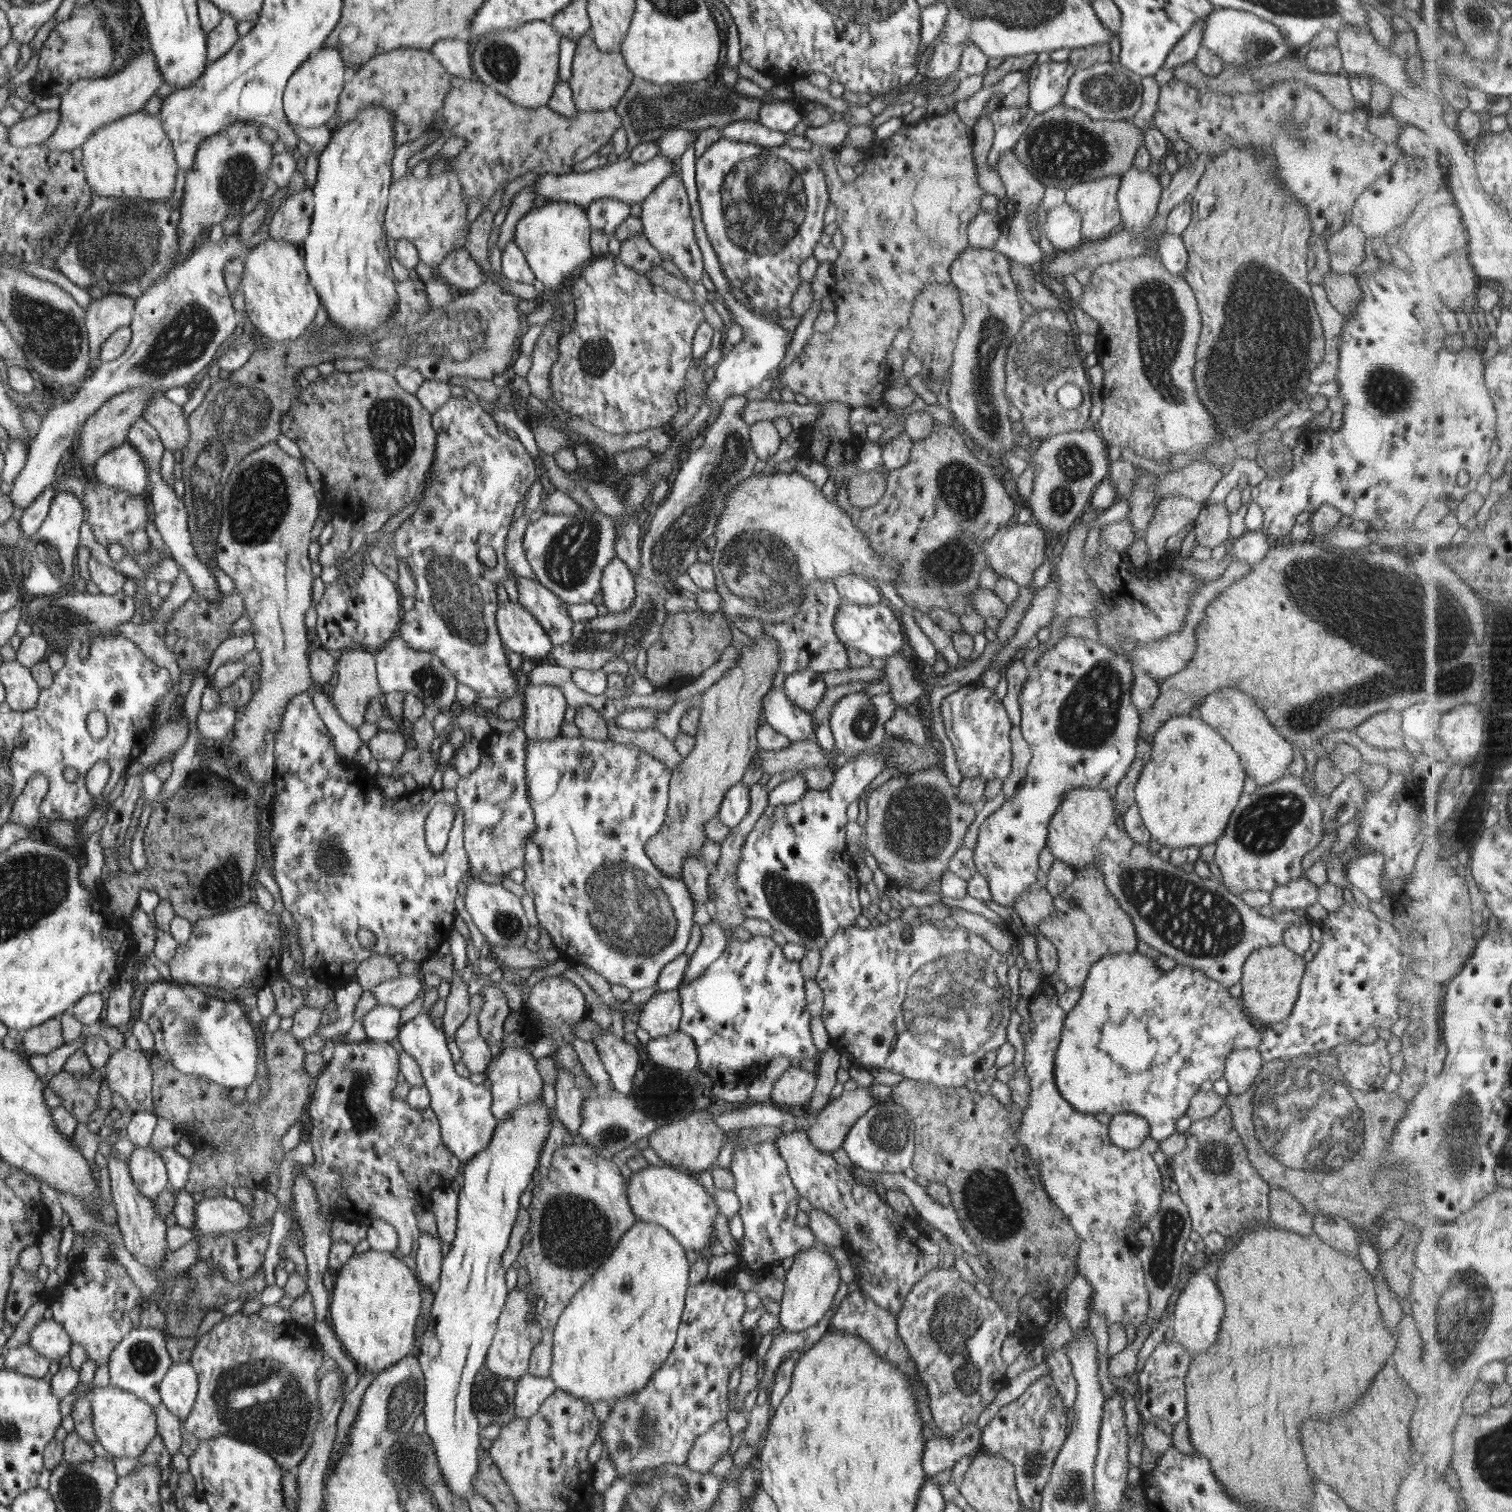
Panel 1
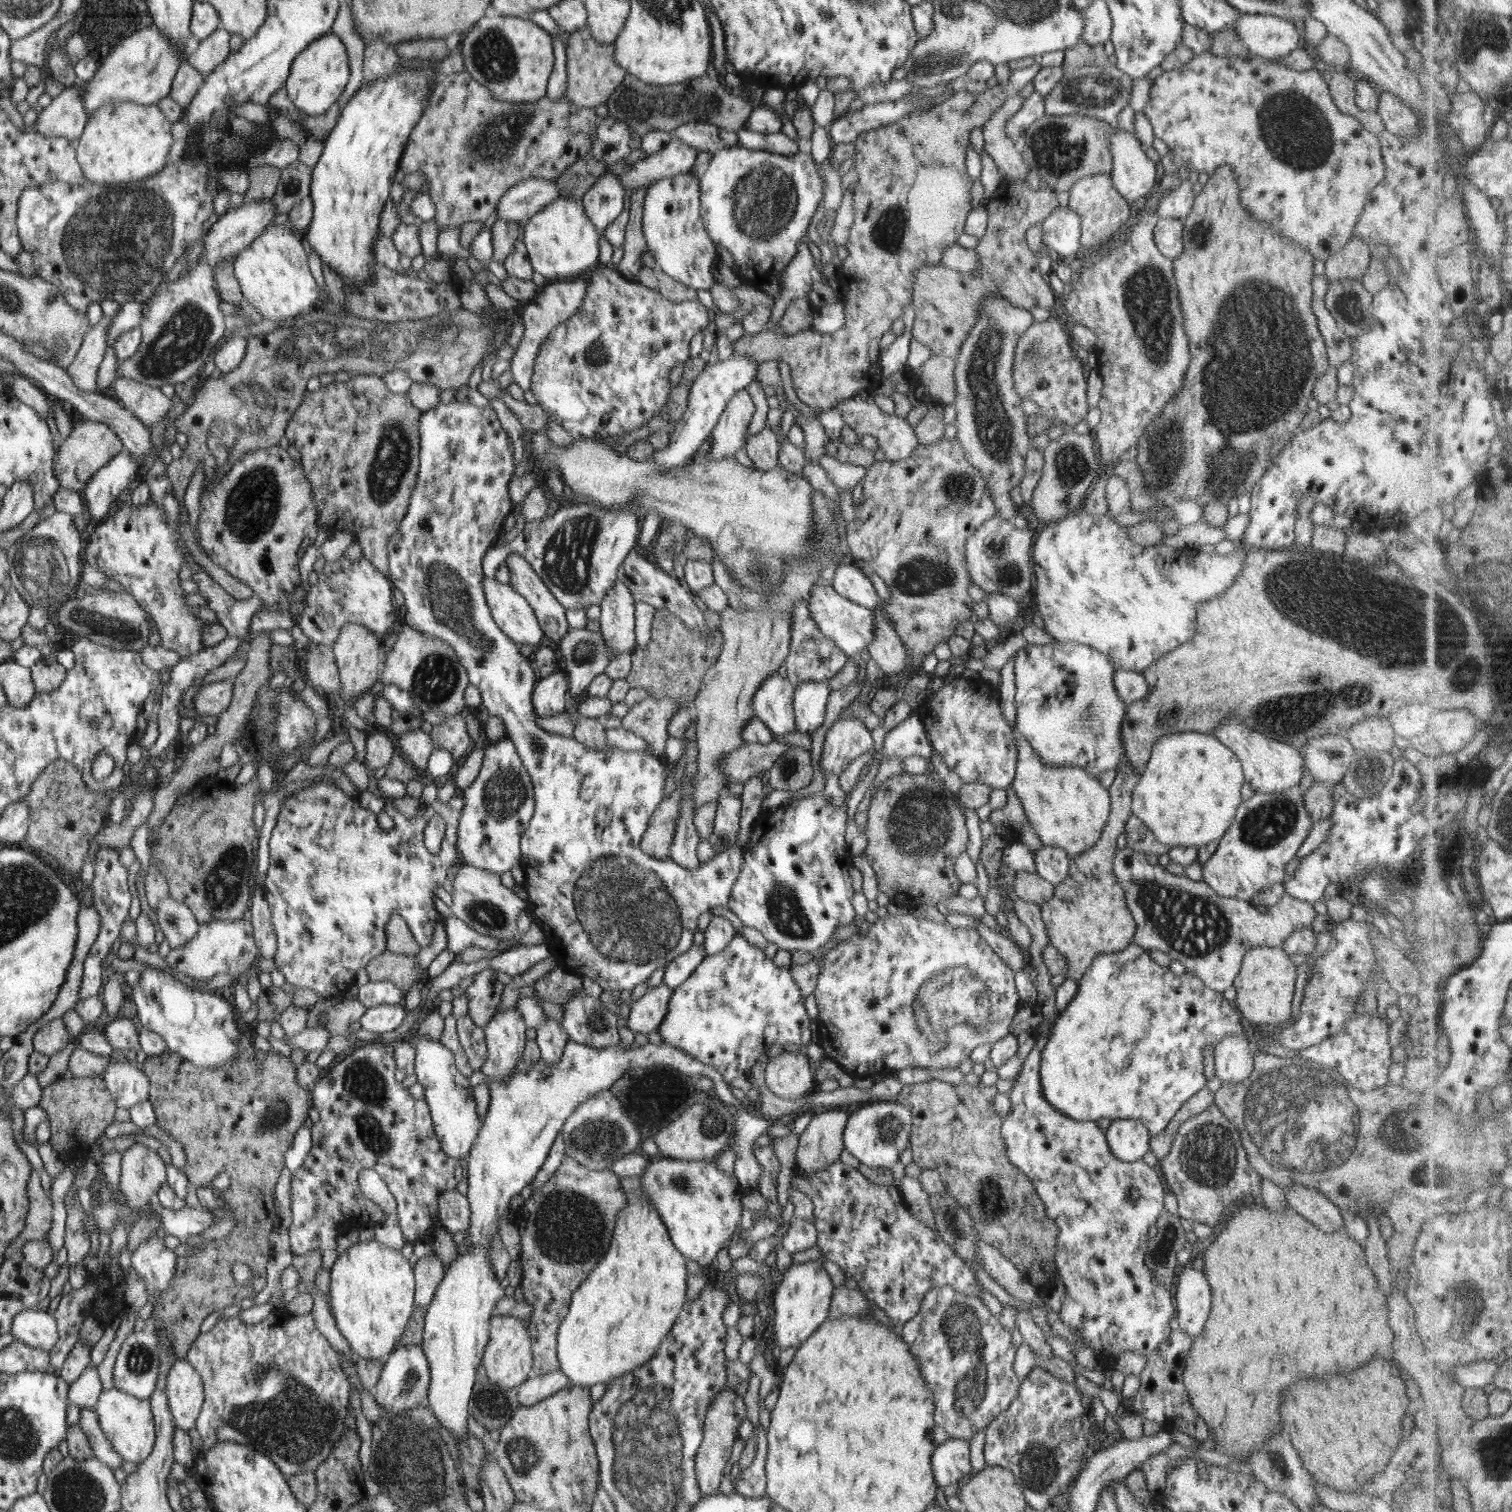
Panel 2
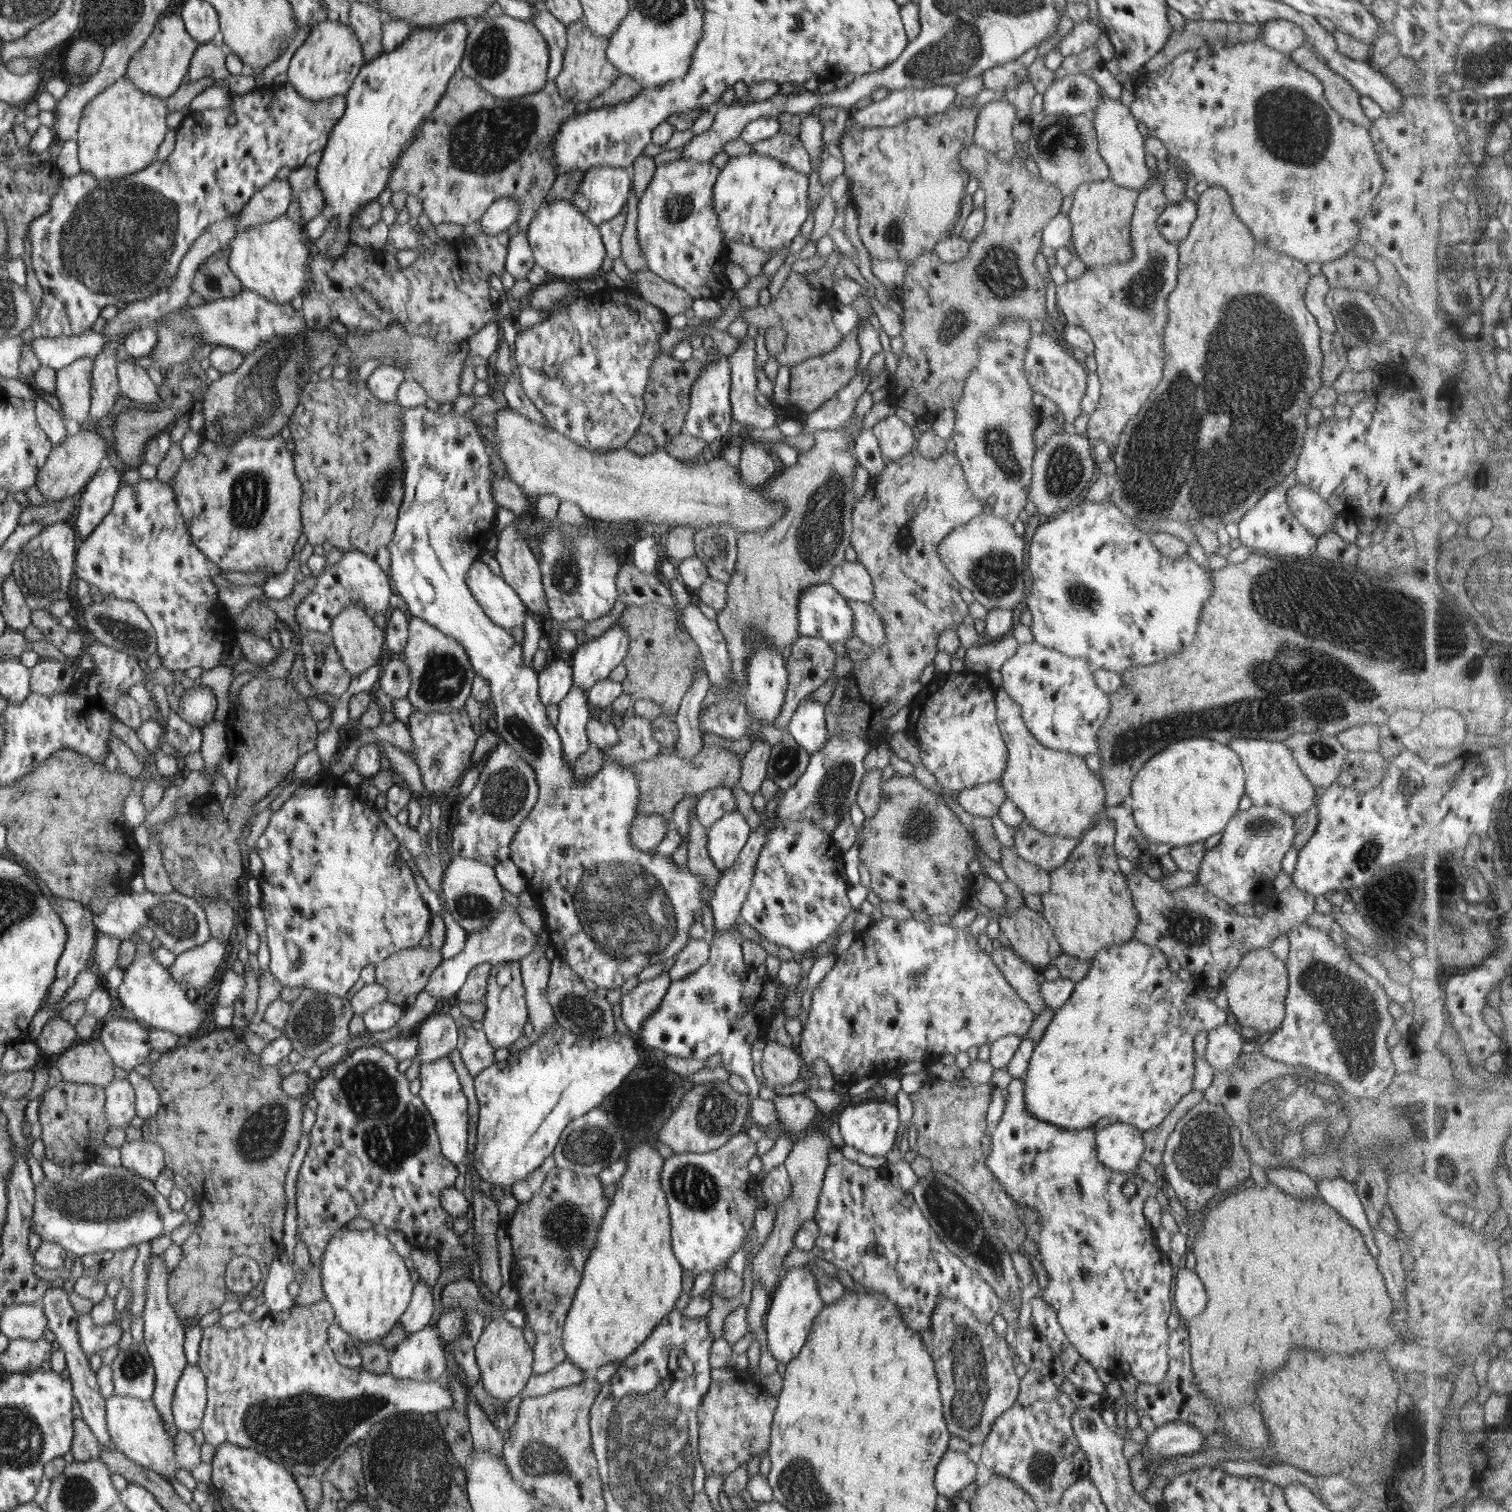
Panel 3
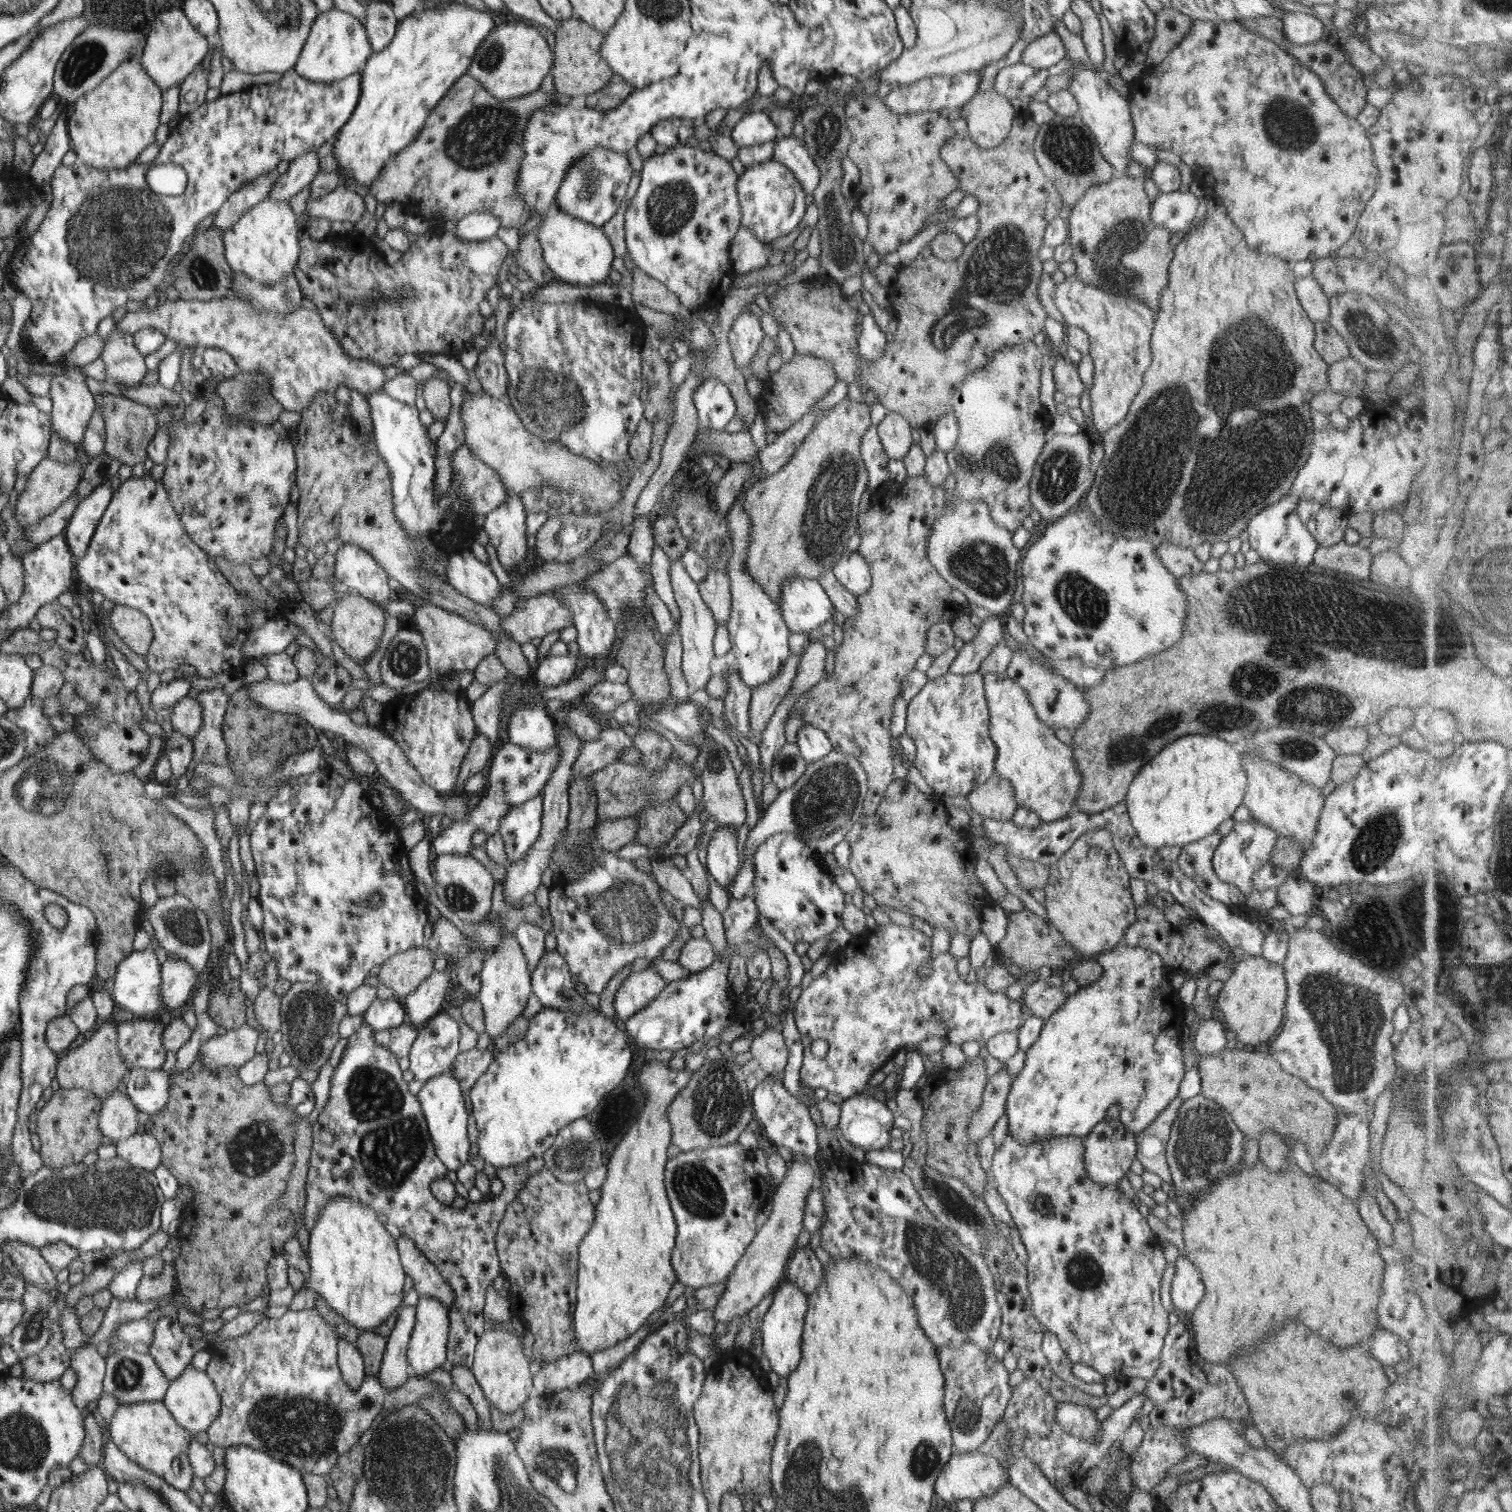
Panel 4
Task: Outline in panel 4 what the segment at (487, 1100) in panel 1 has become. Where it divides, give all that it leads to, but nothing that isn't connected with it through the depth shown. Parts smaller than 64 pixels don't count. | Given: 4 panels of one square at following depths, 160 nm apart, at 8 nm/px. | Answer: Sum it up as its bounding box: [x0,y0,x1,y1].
[417,1071,470,1173]

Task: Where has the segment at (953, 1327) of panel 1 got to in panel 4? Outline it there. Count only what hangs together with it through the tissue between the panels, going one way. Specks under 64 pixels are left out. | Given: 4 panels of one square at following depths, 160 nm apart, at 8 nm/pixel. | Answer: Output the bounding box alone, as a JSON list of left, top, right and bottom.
[937,1342,1013,1455]

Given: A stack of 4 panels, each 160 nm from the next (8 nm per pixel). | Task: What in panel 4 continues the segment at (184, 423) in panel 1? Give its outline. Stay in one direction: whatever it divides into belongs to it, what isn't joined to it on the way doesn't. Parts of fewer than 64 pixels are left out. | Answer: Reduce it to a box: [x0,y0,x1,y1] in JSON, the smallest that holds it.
[100,328,146,388]

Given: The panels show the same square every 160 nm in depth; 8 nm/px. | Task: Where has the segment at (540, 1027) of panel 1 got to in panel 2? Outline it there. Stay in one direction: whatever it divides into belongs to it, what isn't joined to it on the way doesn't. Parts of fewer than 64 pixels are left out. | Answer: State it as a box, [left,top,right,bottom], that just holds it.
[533,966,582,1007]

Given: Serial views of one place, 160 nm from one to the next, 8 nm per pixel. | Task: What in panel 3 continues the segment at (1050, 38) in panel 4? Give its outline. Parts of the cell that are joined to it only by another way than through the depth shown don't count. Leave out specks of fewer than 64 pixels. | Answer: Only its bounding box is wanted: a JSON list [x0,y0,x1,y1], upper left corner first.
[1054,20,1104,58]

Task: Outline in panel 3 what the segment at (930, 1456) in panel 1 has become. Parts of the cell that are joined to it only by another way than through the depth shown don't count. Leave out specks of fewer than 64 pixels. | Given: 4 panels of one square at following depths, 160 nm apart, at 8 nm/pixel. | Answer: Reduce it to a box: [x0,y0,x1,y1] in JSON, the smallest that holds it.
[935,1449,977,1498]

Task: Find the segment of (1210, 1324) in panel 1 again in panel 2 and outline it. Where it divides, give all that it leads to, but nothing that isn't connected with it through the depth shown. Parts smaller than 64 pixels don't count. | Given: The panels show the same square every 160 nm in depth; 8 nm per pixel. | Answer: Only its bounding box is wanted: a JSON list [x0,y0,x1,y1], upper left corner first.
[1176,1264,1212,1339]

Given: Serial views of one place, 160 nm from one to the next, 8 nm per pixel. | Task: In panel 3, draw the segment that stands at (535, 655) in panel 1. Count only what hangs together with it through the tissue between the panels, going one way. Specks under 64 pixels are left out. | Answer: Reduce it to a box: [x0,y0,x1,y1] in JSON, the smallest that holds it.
[467,560,526,631]

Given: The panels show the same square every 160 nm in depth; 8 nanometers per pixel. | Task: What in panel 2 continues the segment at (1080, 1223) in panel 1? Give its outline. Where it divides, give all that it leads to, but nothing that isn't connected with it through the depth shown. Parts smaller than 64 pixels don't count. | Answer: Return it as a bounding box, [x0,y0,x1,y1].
[1000,1021,1174,1358]

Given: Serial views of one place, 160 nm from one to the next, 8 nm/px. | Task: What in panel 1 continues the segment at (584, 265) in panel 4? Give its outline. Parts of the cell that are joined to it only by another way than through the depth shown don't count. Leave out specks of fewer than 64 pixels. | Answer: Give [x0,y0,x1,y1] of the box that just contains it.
[515,201,594,326]

